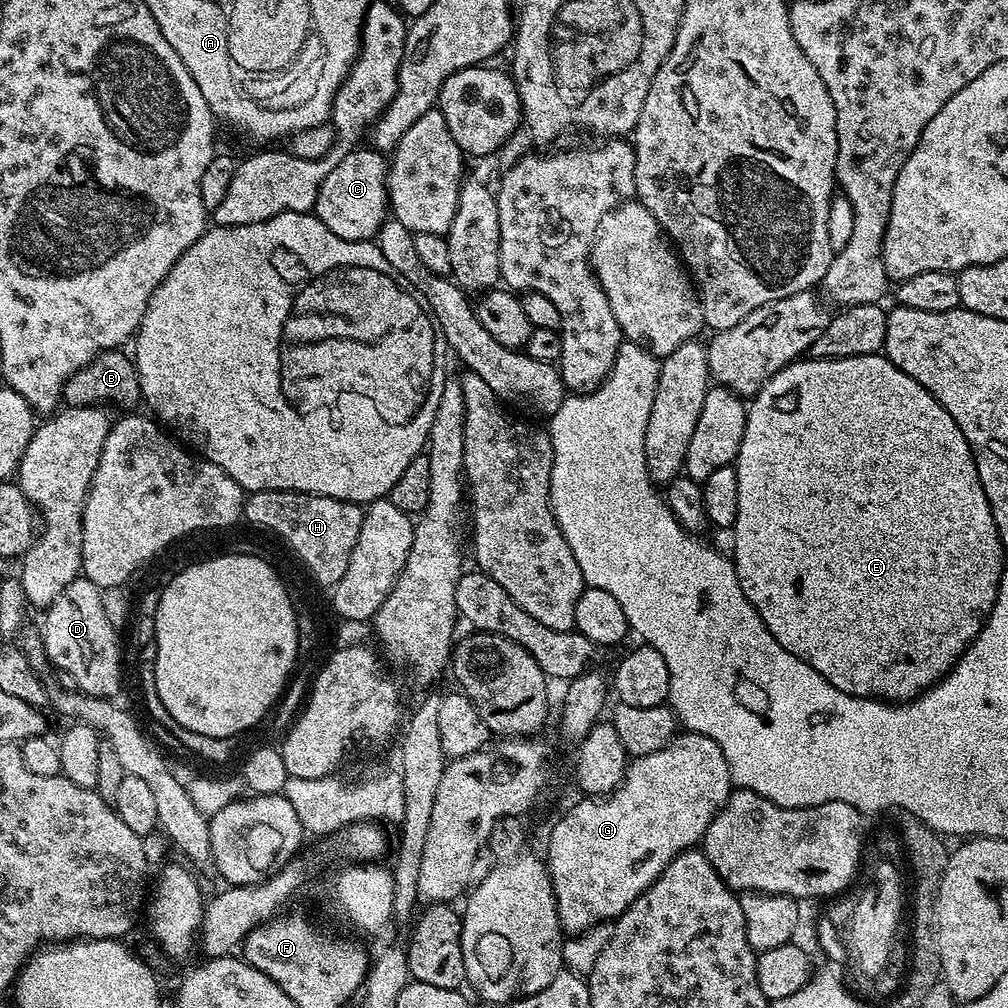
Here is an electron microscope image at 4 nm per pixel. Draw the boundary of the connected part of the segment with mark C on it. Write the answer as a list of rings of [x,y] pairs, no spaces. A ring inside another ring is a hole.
[[[360,146],[346,153],[342,162],[338,162],[338,166],[326,174],[326,182],[322,182],[318,190],[315,216],[334,230],[338,238],[371,241],[390,212],[388,165],[385,153],[371,146]]]

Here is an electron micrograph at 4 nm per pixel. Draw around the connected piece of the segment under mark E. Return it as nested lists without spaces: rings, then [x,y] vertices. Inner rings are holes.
[[[883,354],[851,356],[837,360],[813,360],[811,358],[793,360],[791,364],[787,364],[782,370],[778,370],[778,374],[774,374],[761,386],[760,391],[751,397],[747,410],[746,430],[734,461],[734,467],[738,474],[738,514],[736,515],[736,523],[730,529],[730,535],[732,535],[730,556],[736,566],[738,582],[742,586],[742,594],[746,594],[750,606],[754,606],[754,610],[762,618],[762,622],[768,627],[770,634],[774,634],[774,638],[781,646],[790,650],[790,654],[802,658],[802,662],[806,662],[814,670],[818,670],[818,674],[822,674],[822,678],[826,678],[826,682],[830,682],[830,686],[838,686],[838,690],[842,690],[842,694],[854,694],[867,700],[903,702],[913,700],[921,692],[927,692],[933,684],[937,684],[945,674],[956,667],[957,660],[972,644],[972,639],[980,632],[984,619],[987,618],[994,606],[998,594],[998,582],[1002,578],[1002,570],[1006,567],[1006,560],[1004,560],[1006,550],[1000,541],[1000,535],[994,522],[994,514],[990,510],[990,502],[982,490],[982,482],[978,478],[978,466],[974,462],[974,454],[970,450],[962,430],[958,430],[958,422],[954,422],[954,418],[950,418],[948,411],[922,385],[914,382],[914,378],[910,378],[910,374],[898,370],[898,366],[890,363],[887,356]]]

